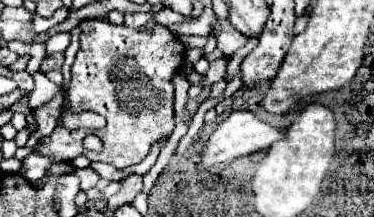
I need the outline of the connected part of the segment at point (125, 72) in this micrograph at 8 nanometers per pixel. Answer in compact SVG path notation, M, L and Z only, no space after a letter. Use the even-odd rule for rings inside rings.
M87 19L81 23L81 33L81 47L71 67L67 109L71 113L95 111L107 119L107 125L101 131L69 131L57 125L49 137L41 139L43 149L39 153L53 157L55 161L73 161L75 147L83 147L83 139L89 133L95 133L101 137L103 149L99 153L85 151L89 161L111 163L117 169L137 165L145 159L157 137L173 133L175 91L171 79L183 67L185 47L177 37L157 23L151 31L139 31L125 25L111 25L101 19ZM93 31L95 41L89 39L89 33Z

